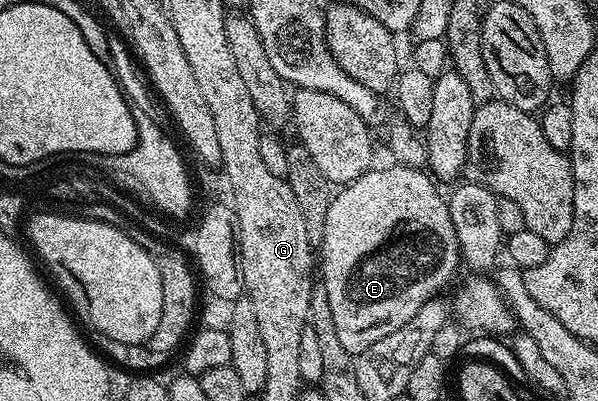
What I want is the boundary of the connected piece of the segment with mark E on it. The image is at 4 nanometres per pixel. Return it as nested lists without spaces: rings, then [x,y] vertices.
[[[377,166],[375,169],[367,171],[362,177],[355,179],[354,182],[341,186],[333,194],[329,212],[326,215],[325,237],[322,246],[322,253],[324,253],[322,285],[326,289],[326,297],[330,301],[330,313],[334,313],[334,330],[338,332],[338,341],[342,341],[342,349],[346,349],[348,354],[353,357],[359,355],[370,345],[374,345],[374,341],[382,341],[382,337],[386,337],[386,333],[394,333],[394,329],[402,329],[402,325],[406,325],[416,316],[423,303],[441,294],[440,290],[451,281],[452,274],[459,267],[462,267],[460,242],[456,236],[454,221],[450,217],[448,200],[443,194],[440,196],[439,189],[435,187],[437,184],[434,182],[433,176],[427,170],[419,167],[391,166]]]

